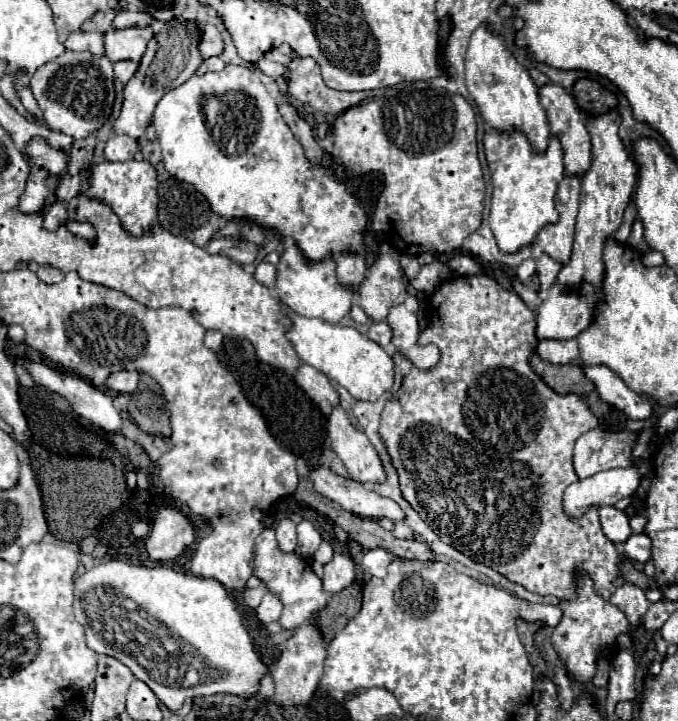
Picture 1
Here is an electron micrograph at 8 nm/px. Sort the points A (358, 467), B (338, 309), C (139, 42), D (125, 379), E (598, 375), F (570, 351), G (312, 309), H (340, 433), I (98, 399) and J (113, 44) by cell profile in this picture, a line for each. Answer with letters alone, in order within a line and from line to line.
A H
B G
C J
D
E
F
I

